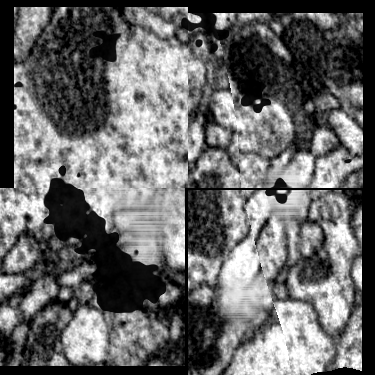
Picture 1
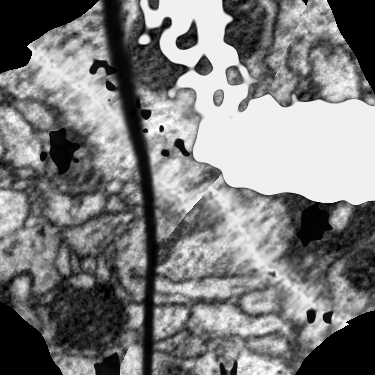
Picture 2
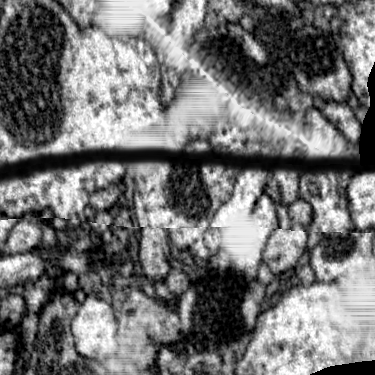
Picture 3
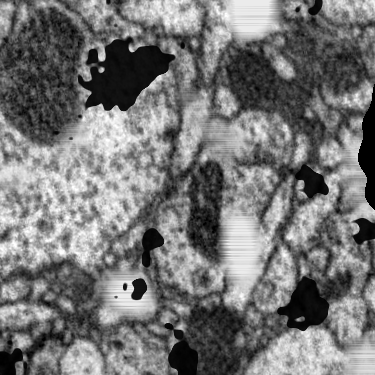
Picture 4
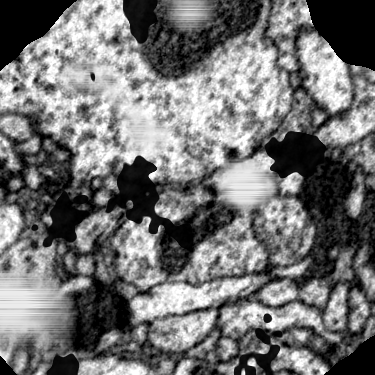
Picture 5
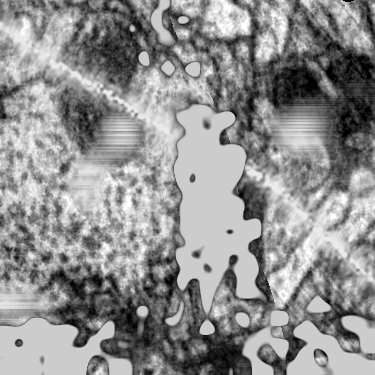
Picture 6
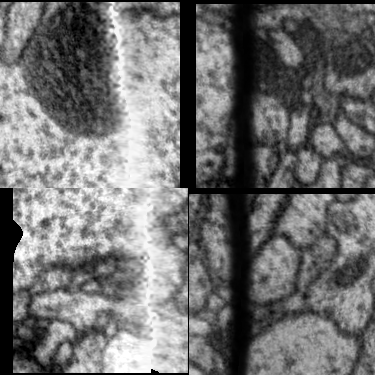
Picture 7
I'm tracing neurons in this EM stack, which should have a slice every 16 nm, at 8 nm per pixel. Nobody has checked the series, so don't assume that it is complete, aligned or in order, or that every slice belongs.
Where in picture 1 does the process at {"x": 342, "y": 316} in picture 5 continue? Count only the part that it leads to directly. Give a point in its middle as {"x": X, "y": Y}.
{"x": 352, "y": 135}

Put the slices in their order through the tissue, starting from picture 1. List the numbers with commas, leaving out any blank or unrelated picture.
1, 6, 3, 5, 4, 2, 7

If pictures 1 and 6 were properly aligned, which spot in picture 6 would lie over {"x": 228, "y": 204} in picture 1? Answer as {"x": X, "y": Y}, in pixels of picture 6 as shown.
{"x": 269, "y": 228}

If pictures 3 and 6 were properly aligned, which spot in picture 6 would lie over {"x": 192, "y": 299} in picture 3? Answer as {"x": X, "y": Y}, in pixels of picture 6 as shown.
{"x": 210, "y": 370}

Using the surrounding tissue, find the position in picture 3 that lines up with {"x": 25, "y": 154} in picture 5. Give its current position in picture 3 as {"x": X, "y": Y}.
{"x": 52, "y": 250}

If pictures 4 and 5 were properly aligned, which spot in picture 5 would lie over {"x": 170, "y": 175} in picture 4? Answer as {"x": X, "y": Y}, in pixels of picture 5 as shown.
{"x": 199, "y": 181}

